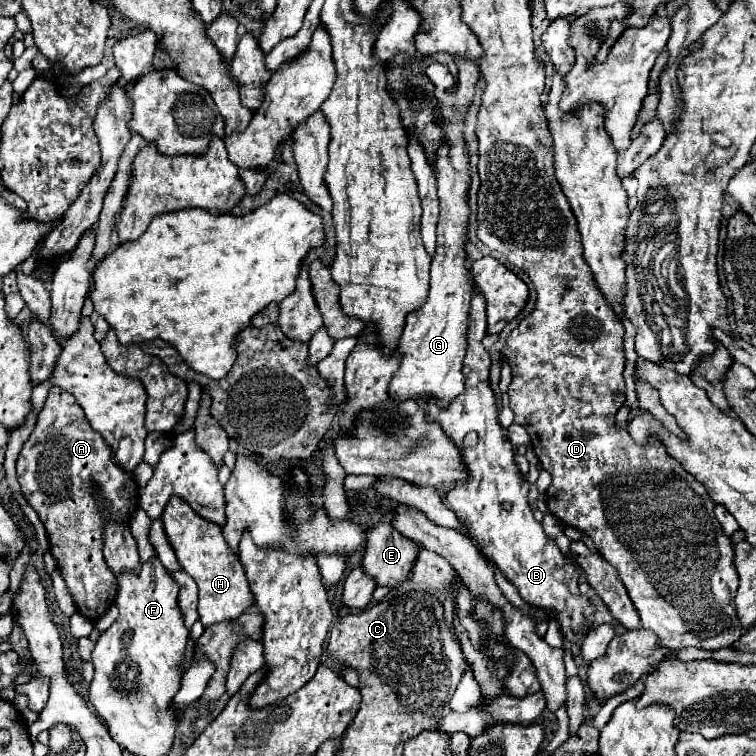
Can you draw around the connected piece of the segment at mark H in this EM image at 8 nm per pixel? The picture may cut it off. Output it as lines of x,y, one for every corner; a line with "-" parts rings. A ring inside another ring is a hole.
171,496
163,510
161,522
181,568
199,586
199,620
203,626
239,618
243,610
253,604
253,594
249,590
239,558
227,550
221,528
209,520
203,520
187,502
179,500
179,496

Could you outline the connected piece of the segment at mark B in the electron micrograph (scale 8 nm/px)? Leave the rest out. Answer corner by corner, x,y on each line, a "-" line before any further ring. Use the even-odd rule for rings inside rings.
473,288
467,334
469,346
463,360
465,394
453,398
445,408
439,408
435,398
427,398
425,402
427,420
437,422
441,430
455,442
461,452
463,466
469,474
465,482
455,482
455,486
447,492
445,502
457,514
457,520
469,532
475,546
483,552
483,556
487,556
487,560
497,564
503,576
519,590
521,598
527,604
547,608
547,612
555,610
557,618
561,620
563,634
569,640
575,640
575,630
585,626
581,616
585,616
587,626
591,624
593,606
577,588
579,574
573,562
561,554
559,546
549,536
545,536
527,502
529,482
519,472
513,460
515,448
507,438
507,430
497,420
495,394
489,384
491,358
481,344
485,332
485,298
477,288
-
469,430
475,430
479,434
479,444
473,450
463,446
463,438

